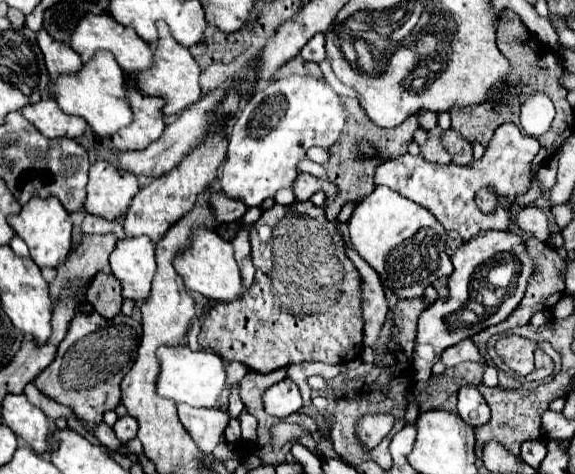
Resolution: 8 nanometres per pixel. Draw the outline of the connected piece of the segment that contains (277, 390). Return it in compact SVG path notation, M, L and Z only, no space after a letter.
M282 379L264 393L266 413L284 419L302 407L302 395L292 379Z

